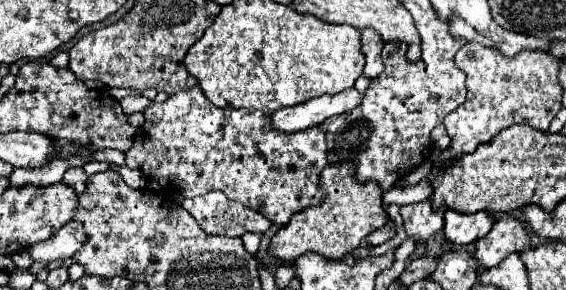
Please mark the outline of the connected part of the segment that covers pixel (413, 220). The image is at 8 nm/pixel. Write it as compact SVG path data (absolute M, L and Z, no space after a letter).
M421 201L401 207L401 217L405 221L407 235L415 237L417 243L423 243L439 229L443 229L443 213L447 209L431 209L431 201Z

